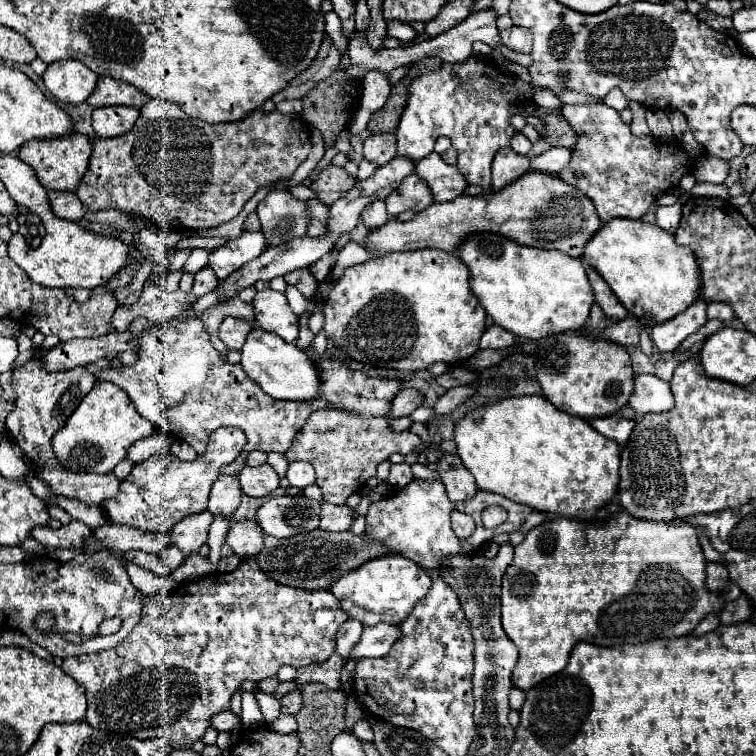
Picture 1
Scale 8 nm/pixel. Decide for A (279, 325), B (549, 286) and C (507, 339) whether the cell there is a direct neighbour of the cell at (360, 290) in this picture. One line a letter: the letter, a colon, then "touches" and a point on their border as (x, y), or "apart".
A: apart
B: touches (470, 284)
C: touches (481, 337)

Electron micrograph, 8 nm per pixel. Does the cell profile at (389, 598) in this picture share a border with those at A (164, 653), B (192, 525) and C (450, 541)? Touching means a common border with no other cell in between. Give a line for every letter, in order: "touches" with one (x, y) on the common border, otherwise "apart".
A: touches (338, 604)
B: apart
C: touches (413, 560)

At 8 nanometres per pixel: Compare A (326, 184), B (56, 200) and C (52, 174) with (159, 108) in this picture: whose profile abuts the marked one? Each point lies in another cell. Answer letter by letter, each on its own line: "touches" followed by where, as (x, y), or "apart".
A: apart
B: touches (81, 201)
C: touches (88, 165)

